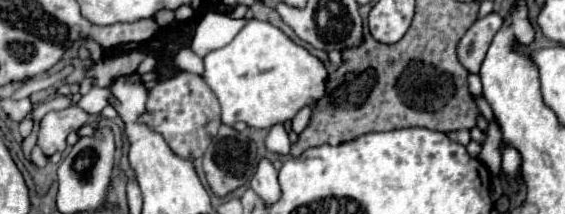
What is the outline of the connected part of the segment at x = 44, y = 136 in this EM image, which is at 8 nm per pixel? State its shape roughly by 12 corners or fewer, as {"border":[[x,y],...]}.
{"border":[[78,104],[40,120],[38,146],[46,156],[66,148],[66,136],[90,114]]}

